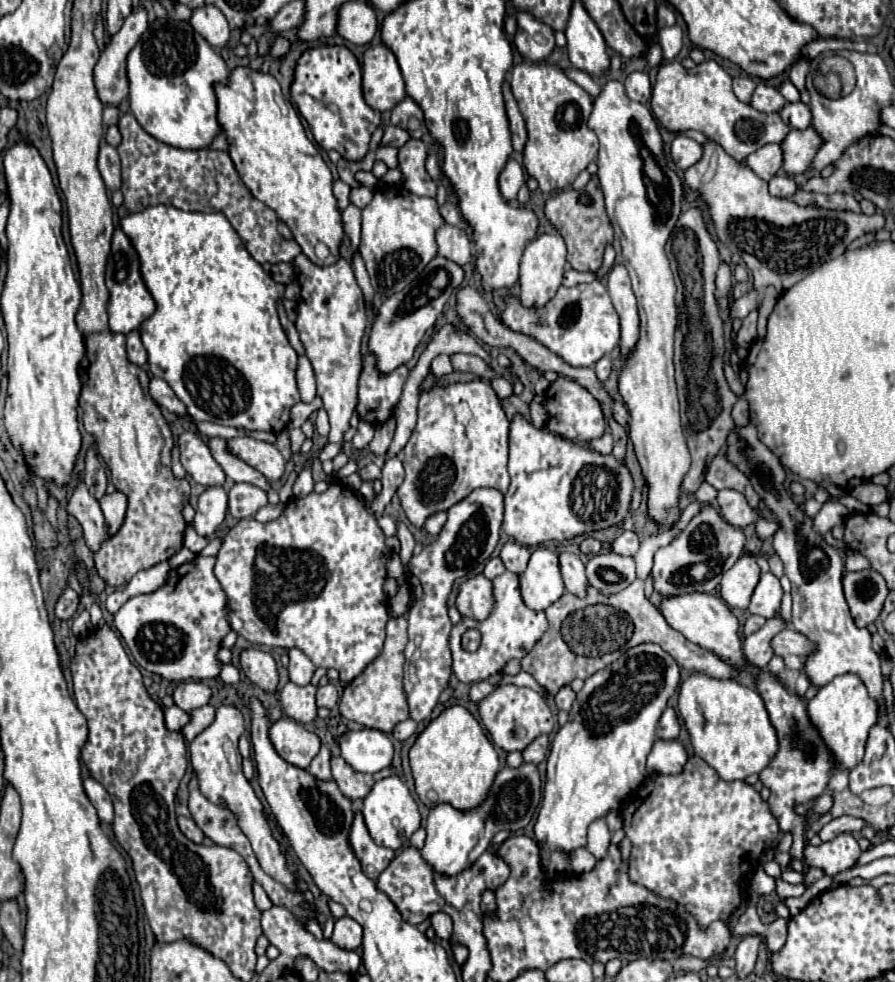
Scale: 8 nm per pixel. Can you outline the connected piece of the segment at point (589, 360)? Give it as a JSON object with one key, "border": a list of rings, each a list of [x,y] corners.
{"border":[[[596,279],[576,287],[560,287],[558,293],[544,307],[524,307],[516,295],[502,297],[506,307],[502,311],[502,323],[516,333],[538,339],[554,355],[562,357],[572,367],[590,367],[602,355],[610,353],[620,341],[620,323],[612,307],[606,287]]]}

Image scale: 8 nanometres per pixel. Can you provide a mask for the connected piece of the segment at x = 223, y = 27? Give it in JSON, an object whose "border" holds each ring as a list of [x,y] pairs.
{"border":[[[214,5],[192,9],[190,25],[194,27],[194,31],[198,31],[202,37],[206,37],[206,41],[216,49],[220,49],[228,43],[231,29],[228,27],[228,21],[222,15],[222,11]]]}

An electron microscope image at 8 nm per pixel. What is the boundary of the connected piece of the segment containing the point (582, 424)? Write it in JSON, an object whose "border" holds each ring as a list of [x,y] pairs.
{"border":[[[562,375],[548,387],[546,411],[548,411],[548,423],[546,423],[548,431],[574,443],[588,443],[592,439],[598,439],[606,429],[604,413],[598,399],[594,399],[594,395],[590,395],[590,391],[586,391],[586,387],[582,387],[574,379]]]}

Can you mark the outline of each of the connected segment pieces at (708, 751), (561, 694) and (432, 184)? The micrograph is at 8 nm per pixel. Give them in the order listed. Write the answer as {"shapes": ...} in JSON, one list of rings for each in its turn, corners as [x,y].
{"shapes":[[[[692,673],[680,687],[678,709],[690,733],[694,753],[714,767],[724,781],[746,779],[748,775],[760,773],[778,753],[778,737],[762,697],[736,681]]],[[[566,685],[566,687],[562,687],[562,689],[558,691],[558,695],[554,697],[554,703],[556,703],[556,707],[558,707],[558,709],[570,711],[570,707],[572,707],[574,699],[576,699],[576,693]]],[[[410,139],[398,151],[398,169],[404,175],[404,187],[420,197],[436,197],[436,181],[426,173],[426,157],[438,151],[434,143],[428,147],[422,139]]]]}

